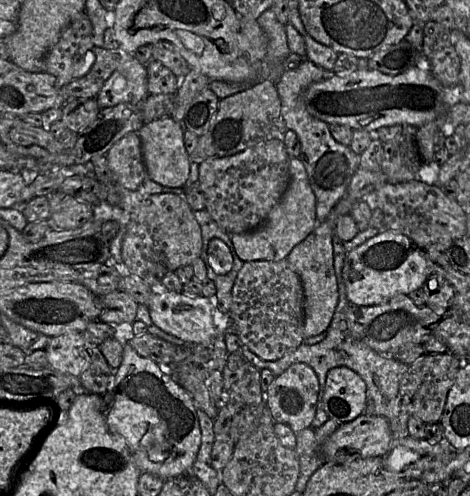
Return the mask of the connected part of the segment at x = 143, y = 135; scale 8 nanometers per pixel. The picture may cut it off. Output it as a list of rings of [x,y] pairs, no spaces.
[[[168,117],[145,123],[138,131],[138,136],[142,143],[144,165],[148,178],[162,186],[183,187],[189,177],[191,160],[184,146],[184,134],[179,122]]]

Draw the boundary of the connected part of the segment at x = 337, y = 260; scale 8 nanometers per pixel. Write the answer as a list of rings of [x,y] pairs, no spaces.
[[[335,233],[333,235],[332,246],[333,265],[338,288],[338,301],[325,338],[321,342],[313,345],[308,345],[303,342],[295,350],[286,354],[282,358],[275,361],[267,361],[261,359],[239,341],[236,333],[233,331],[233,325],[231,324],[230,320],[230,328],[225,333],[227,351],[228,353],[232,353],[236,350],[240,350],[243,352],[243,358],[247,362],[253,364],[260,371],[265,368],[271,370],[275,377],[283,373],[290,365],[294,363],[301,362],[309,365],[315,371],[320,387],[316,413],[311,423],[311,427],[320,427],[329,419],[329,416],[324,410],[323,402],[324,388],[328,371],[337,366],[348,367],[357,372],[366,382],[368,397],[370,397],[375,404],[375,414],[383,416],[387,419],[390,425],[393,440],[410,436],[407,425],[410,414],[404,407],[399,391],[400,381],[407,372],[409,365],[397,360],[393,356],[381,355],[362,341],[353,338],[349,334],[346,322],[346,308],[352,304],[347,298],[346,287],[342,277],[342,268],[345,261],[346,251],[343,247],[343,241],[335,236]]]

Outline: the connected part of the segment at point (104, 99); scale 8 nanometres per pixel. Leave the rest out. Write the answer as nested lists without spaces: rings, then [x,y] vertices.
[[[121,57],[121,65],[106,81],[105,85],[97,95],[96,101],[100,109],[113,107],[120,103],[142,105],[148,95],[146,65],[141,64],[135,57],[122,63]]]

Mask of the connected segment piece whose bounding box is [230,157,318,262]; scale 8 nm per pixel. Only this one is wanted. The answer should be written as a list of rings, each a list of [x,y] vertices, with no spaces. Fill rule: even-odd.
[[[298,157],[289,159],[289,172],[289,185],[266,220],[251,231],[230,234],[235,252],[243,262],[258,260],[275,262],[286,259],[294,246],[303,241],[317,225],[315,195],[310,186],[306,169]]]

